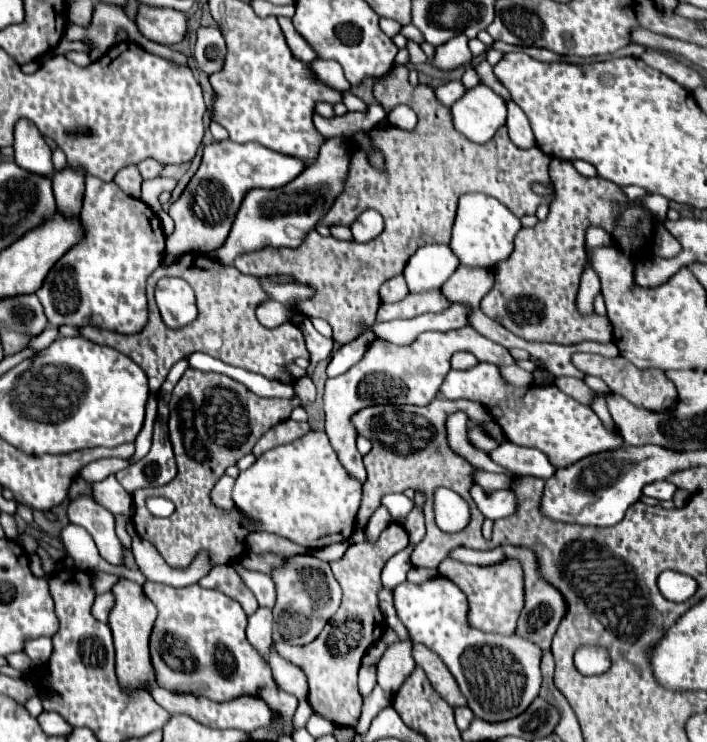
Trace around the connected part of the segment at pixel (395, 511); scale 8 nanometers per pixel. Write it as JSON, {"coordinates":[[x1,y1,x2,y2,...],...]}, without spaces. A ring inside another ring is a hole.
{"coordinates":[[392,493,392,495,384,495,382,497,382,505,388,509,392,521,398,521,402,517,406,517,410,513,410,509,414,507,412,501,406,497,406,495,400,495,400,493]]}

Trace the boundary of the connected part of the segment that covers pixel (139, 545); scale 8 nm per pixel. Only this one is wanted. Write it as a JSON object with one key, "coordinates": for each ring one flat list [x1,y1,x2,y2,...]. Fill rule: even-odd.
{"coordinates":[[134,537,132,539,132,555,136,559,136,565,140,569,140,573,150,579,150,581,158,581,170,587,186,587,191,584,198,583,202,579,202,575,206,575,210,571,210,563,208,563,208,553,198,555,186,569,172,569,156,551,154,545,150,545,148,541]]}

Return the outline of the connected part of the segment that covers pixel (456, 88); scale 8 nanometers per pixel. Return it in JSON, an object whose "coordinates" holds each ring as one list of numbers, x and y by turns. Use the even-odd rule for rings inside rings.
{"coordinates":[[450,81,450,83,446,83,446,85,440,85,440,87,436,87,434,89,434,93,436,93,436,99,442,103,442,105,446,105,446,107,450,107,454,101,458,101,462,95,464,95,464,85,460,83,460,81]]}

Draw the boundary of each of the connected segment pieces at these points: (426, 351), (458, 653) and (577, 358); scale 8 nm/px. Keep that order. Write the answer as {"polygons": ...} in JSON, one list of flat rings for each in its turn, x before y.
{"polygons":[[[462,327,446,333,422,333,412,345,394,345,384,339,374,339,366,349,364,357,346,373,326,381,324,393,324,411,326,411,326,433,330,443,350,477,364,483,366,469,362,463,362,455,356,449,356,431,350,425,350,415,360,411,362,407,370,407,376,403,390,405,426,405,432,401,450,371,450,357,456,351,468,351,478,357,478,361,488,361,498,367,516,365,516,359,510,351,486,337,482,337,472,327]],[[444,577,422,585,404,581,394,589,394,607,412,643,424,643,442,657,476,717,484,721,506,721,524,713,538,697,542,685,542,651,534,643,518,639,518,635,494,635,470,627,466,621,466,595,452,581]],[[574,353,572,363,582,373,600,377,610,387,612,393,626,397,636,407,660,413,660,411,668,411,676,403,676,387,660,369,638,369,630,361,626,361,622,355,616,359,608,359,608,357,594,355,594,353]]]}

